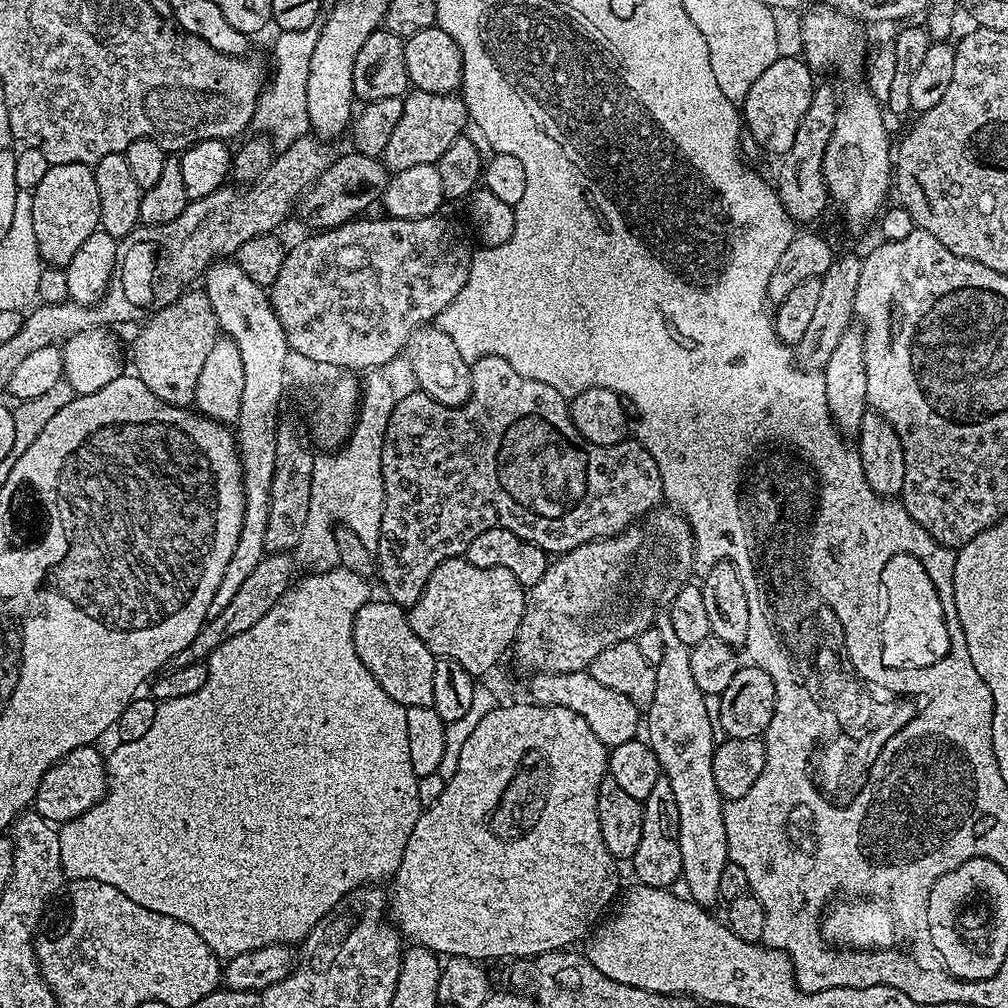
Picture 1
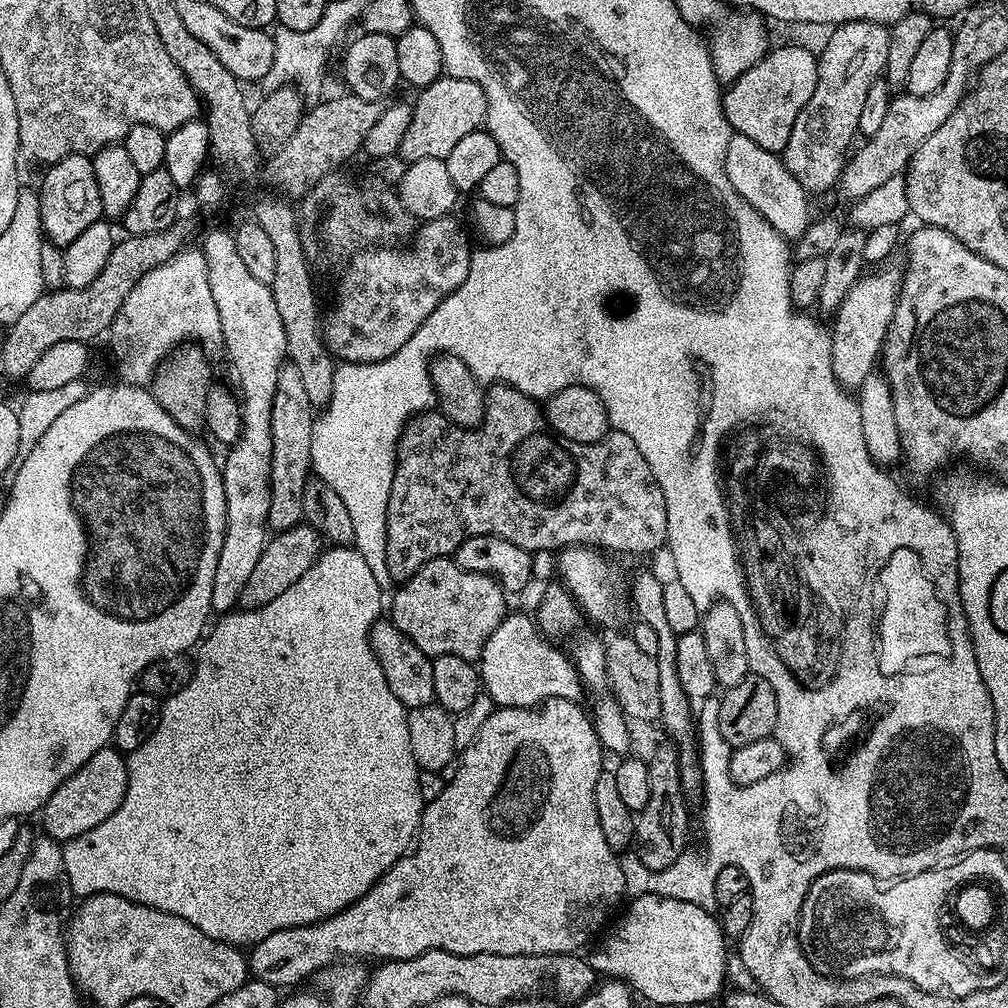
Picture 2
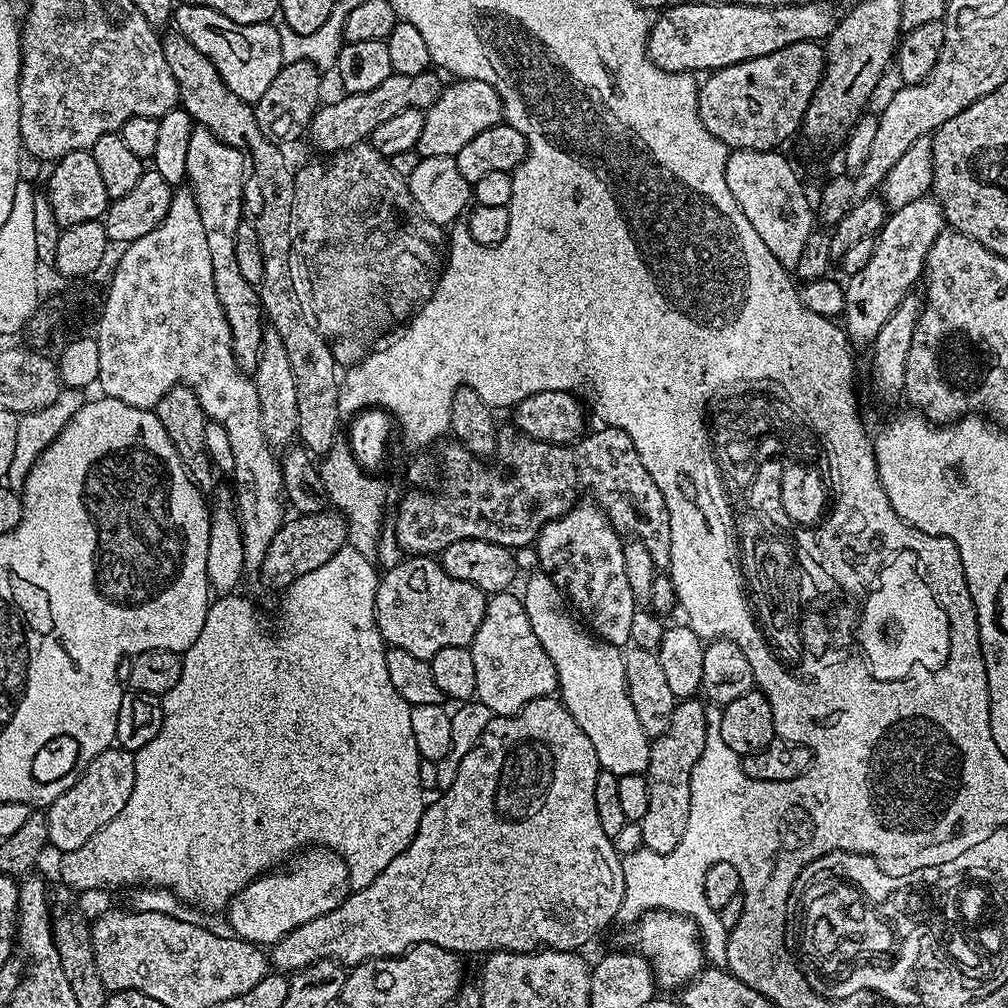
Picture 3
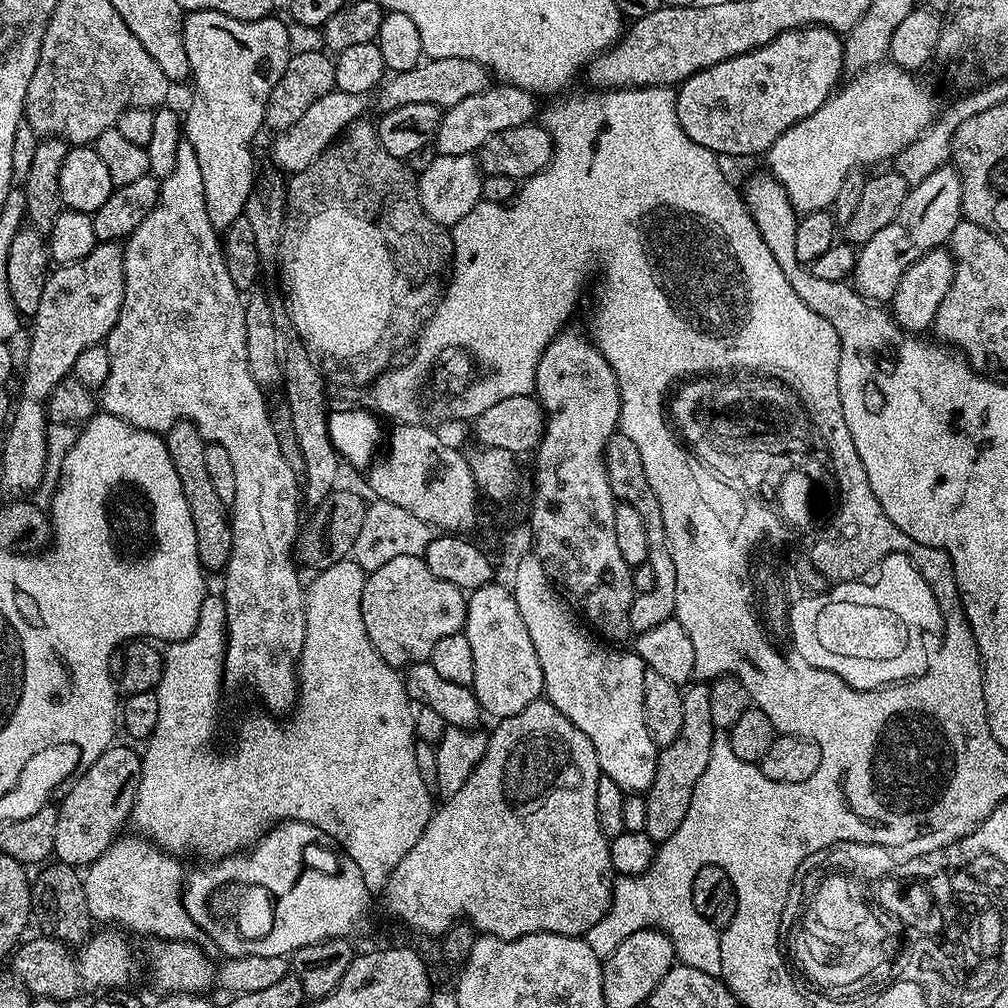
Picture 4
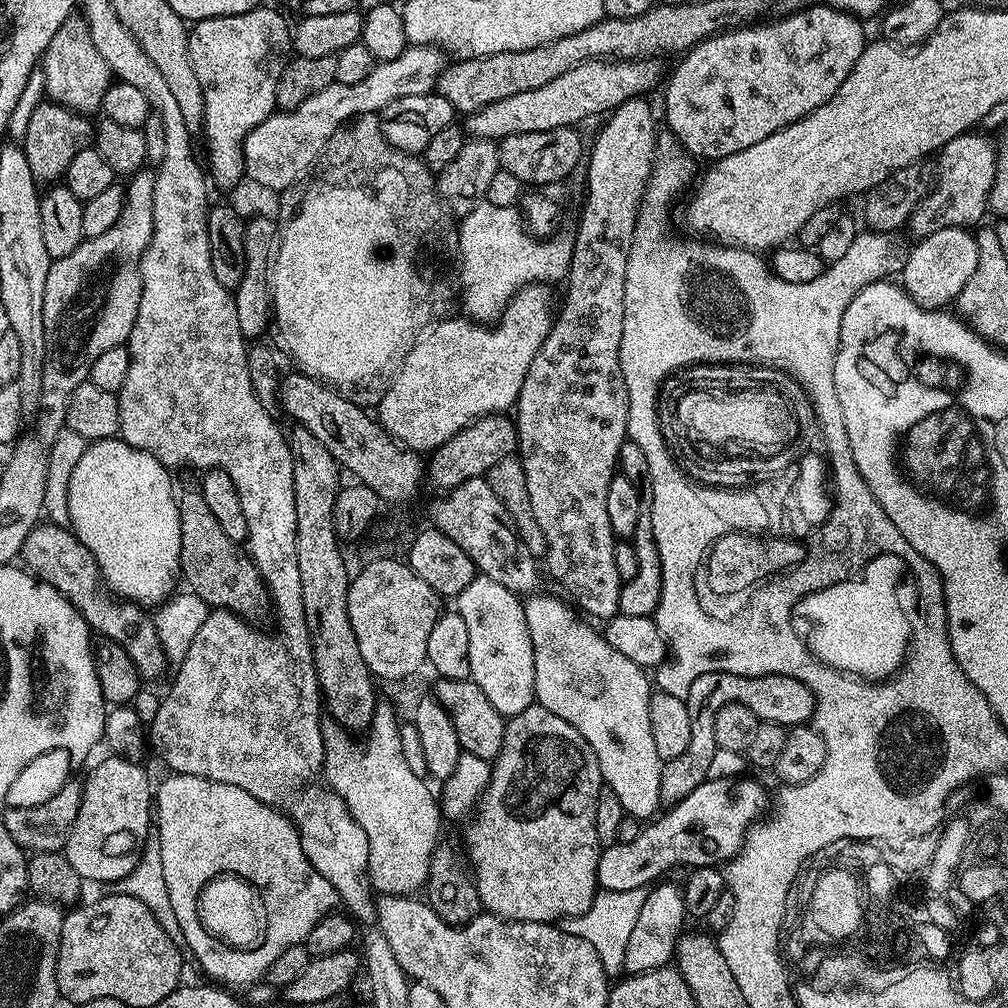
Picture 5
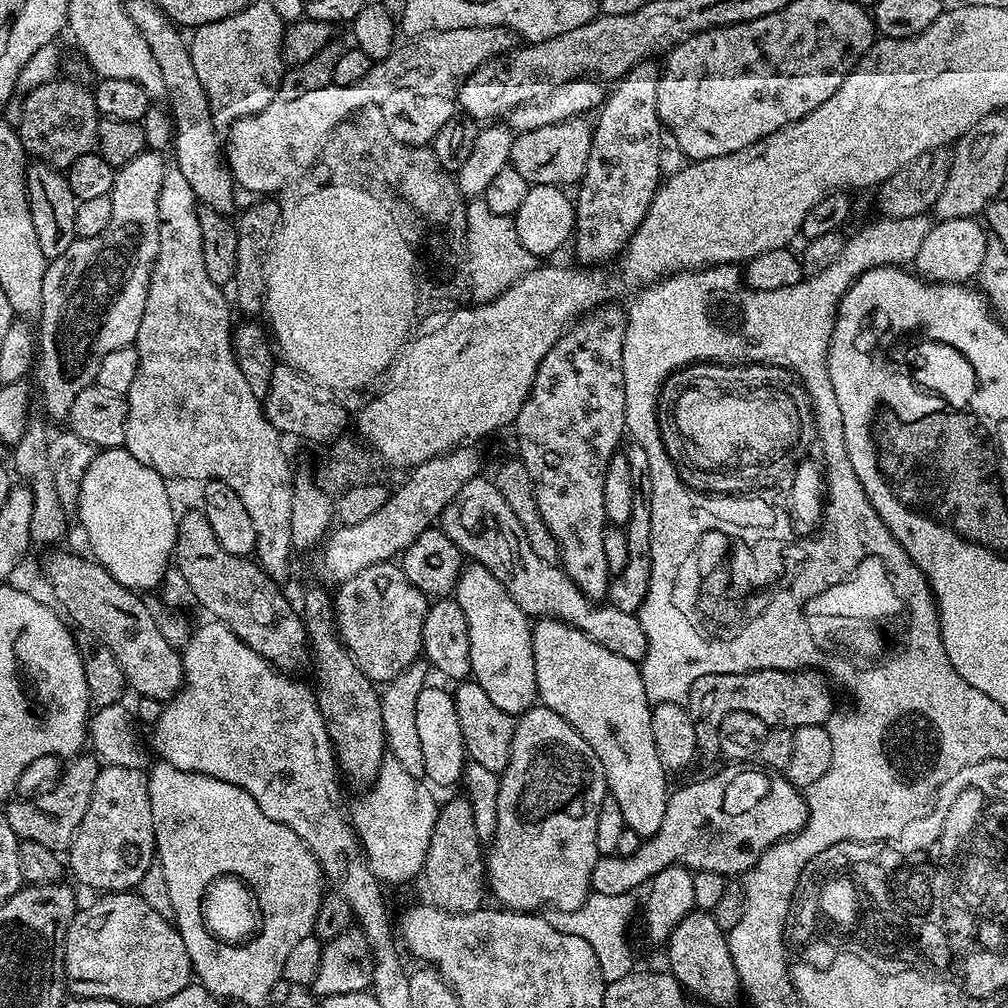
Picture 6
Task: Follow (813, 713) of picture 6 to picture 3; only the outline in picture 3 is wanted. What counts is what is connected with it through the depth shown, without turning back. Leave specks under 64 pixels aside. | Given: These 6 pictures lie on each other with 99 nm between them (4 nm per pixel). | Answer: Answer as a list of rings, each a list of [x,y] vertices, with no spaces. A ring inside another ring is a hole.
[[[700,698],[681,700],[676,705],[674,714],[670,714],[670,727],[666,729],[666,734],[655,737],[651,741],[650,762],[648,763],[647,777],[648,789],[650,790],[650,803],[646,805],[646,818],[642,818],[638,823],[642,830],[644,839],[643,847],[648,852],[654,854],[670,854],[678,842],[682,842],[682,833],[686,831],[686,818],[690,814],[690,778],[692,777],[692,767],[694,762],[702,754],[702,750],[709,747],[708,741],[708,716],[704,713],[705,701]]]

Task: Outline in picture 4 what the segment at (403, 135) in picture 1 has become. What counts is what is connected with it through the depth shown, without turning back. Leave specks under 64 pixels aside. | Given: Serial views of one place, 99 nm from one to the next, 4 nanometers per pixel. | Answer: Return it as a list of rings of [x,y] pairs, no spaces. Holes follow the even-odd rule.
[[[507,82],[501,84],[501,88],[489,86],[484,92],[464,98],[462,102],[458,102],[458,106],[447,109],[441,115],[434,141],[434,147],[439,155],[471,156],[479,153],[484,143],[494,138],[494,134],[510,130],[514,126],[533,123],[537,119],[537,97],[533,93],[515,88]]]

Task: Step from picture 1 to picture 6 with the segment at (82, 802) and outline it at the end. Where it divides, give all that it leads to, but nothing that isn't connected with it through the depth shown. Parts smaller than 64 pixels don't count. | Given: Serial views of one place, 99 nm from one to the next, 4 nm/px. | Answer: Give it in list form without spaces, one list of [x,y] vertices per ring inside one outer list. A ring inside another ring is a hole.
[[[122,766],[101,767],[94,782],[94,794],[90,794],[90,806],[72,839],[71,848],[66,852],[66,864],[72,867],[76,880],[95,888],[100,894],[115,894],[135,889],[149,869],[153,867],[156,856],[156,835],[150,814],[150,794],[148,778],[141,769],[123,769]]]

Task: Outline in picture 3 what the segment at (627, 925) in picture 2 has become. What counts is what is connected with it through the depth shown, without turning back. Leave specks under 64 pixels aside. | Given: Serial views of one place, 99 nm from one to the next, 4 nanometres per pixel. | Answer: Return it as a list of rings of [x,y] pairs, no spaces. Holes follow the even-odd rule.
[[[675,910],[648,912],[642,919],[636,921],[631,932],[631,947],[641,956],[647,957],[656,979],[657,989],[681,989],[699,975],[705,967],[704,948],[700,945],[700,932],[696,929],[695,922],[688,916],[679,916]]]

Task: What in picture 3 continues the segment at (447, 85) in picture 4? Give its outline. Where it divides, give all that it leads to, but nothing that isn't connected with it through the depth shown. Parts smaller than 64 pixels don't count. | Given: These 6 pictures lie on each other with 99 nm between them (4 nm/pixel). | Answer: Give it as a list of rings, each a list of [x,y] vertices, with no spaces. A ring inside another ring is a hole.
[[[429,70],[422,74],[398,74],[393,72],[386,82],[374,86],[369,92],[349,92],[341,95],[341,100],[333,104],[321,103],[312,116],[310,125],[310,137],[312,144],[320,154],[341,152],[355,144],[363,144],[382,126],[382,122],[394,118],[394,114],[402,114],[402,110],[411,108],[427,109],[434,102],[438,102],[441,92],[444,91],[445,81],[440,81],[441,73]]]

